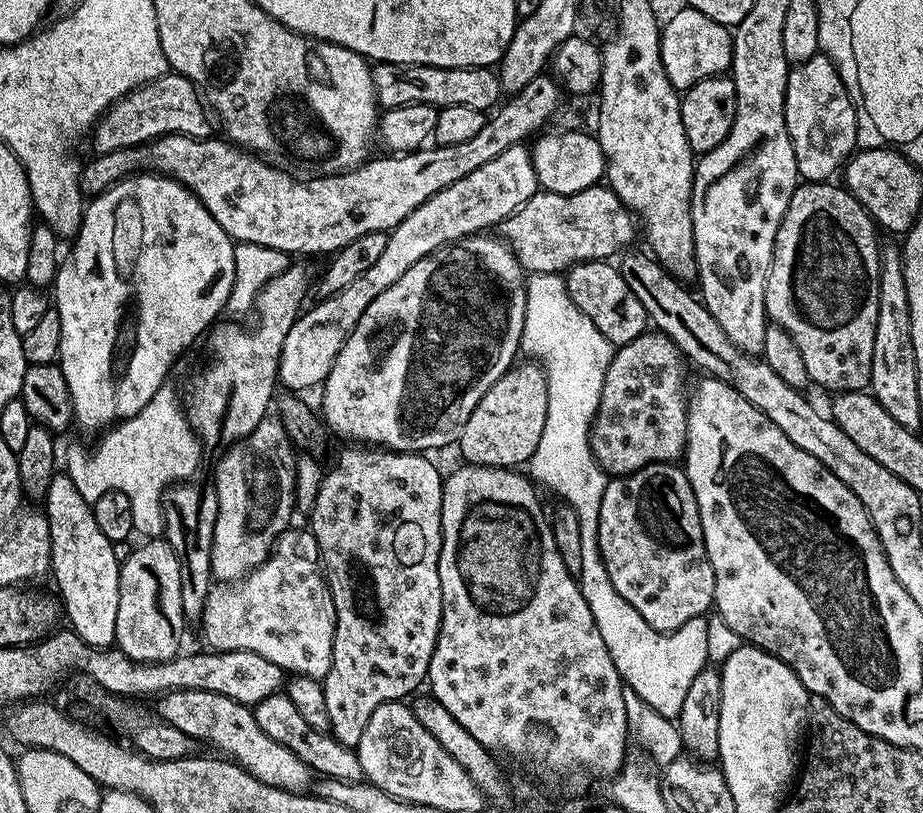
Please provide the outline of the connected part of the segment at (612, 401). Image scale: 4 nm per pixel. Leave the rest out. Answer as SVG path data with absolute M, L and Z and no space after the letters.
M646 330L638 338L630 341L629 344L621 344L613 351L612 361L606 370L606 378L602 386L600 406L592 423L592 452L609 477L628 476L639 468L645 468L651 464L676 462L683 457L684 447L688 444L688 396L686 395L686 388L684 392L684 368L686 369L686 361L684 355L678 350L676 343L664 333L655 330Z

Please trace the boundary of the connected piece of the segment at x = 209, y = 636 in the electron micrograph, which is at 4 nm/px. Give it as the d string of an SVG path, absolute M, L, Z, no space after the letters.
M289 530L280 535L271 556L247 573L237 584L215 584L209 587L204 600L204 613L200 616L200 632L213 652L246 650L262 654L274 666L298 676L323 678L332 665L332 639L336 633L336 611L332 592L328 588L322 564L318 559L320 547L311 530Z

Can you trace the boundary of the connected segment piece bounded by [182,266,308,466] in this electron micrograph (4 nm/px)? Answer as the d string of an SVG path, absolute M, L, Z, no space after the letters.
M289 266L285 272L272 278L258 294L254 317L256 321L247 328L244 324L217 323L211 329L212 336L212 361L193 378L188 384L188 389L183 389L182 403L188 414L188 421L200 437L202 456L209 465L219 464L224 453L236 443L237 440L246 438L269 415L273 407L273 395L278 389L280 375L280 355L282 346L286 342L286 334L290 334L290 326L302 311L300 303L308 292L308 276L302 269Z

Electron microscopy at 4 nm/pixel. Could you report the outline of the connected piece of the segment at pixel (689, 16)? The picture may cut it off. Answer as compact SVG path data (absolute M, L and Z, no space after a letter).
M681 6L662 24L660 61L666 70L666 78L670 78L678 90L687 90L699 80L727 73L732 66L732 37L729 25L719 24L698 10Z

